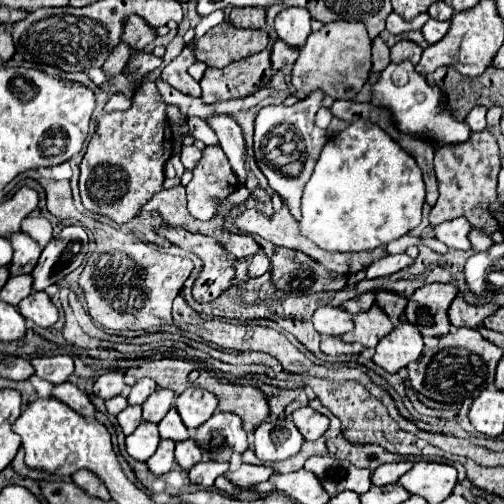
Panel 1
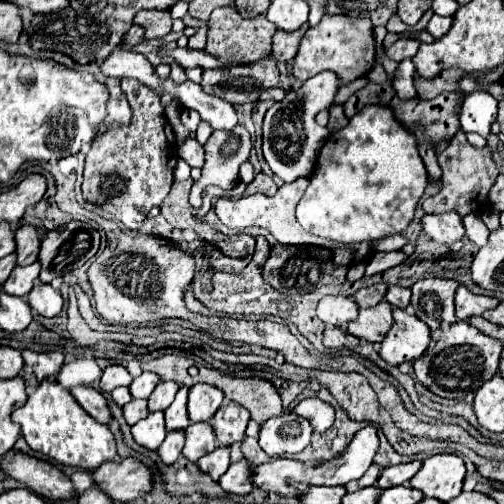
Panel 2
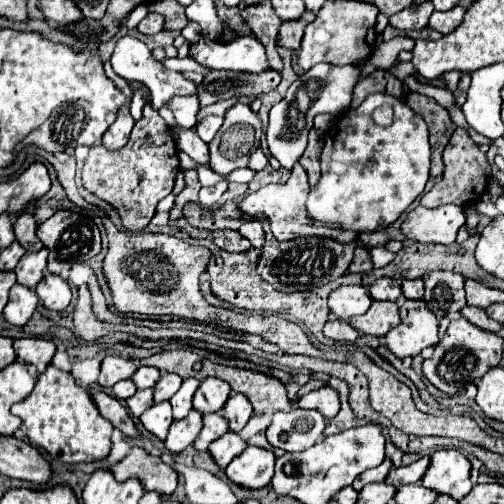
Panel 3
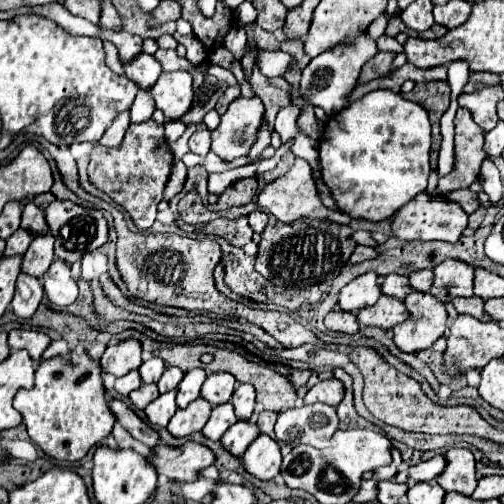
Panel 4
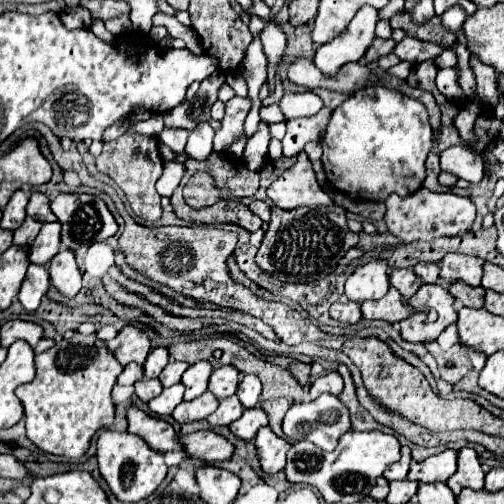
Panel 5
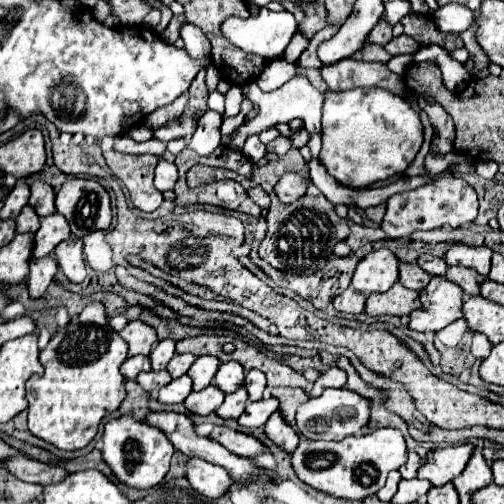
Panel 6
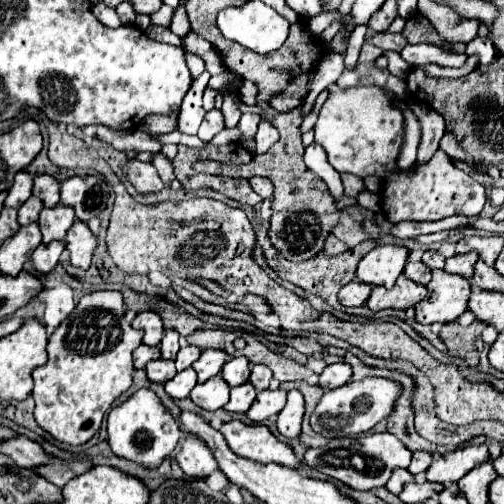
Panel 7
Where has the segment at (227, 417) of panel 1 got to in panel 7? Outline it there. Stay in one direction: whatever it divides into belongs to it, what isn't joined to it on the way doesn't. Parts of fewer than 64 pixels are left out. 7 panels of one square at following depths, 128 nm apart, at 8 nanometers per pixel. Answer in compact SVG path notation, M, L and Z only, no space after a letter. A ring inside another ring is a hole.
M254 364L248 382L256 388L256 392L262 392L262 390L268 388L270 378L272 378L272 372L268 372L268 368L264 368L262 364Z

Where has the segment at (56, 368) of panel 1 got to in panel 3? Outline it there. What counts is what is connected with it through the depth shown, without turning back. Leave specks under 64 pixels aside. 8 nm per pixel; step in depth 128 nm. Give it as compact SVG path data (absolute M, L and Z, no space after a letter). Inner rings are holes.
M20 338L20 340L14 340L14 350L20 360L30 362L32 366L36 366L38 372L44 372L52 362L56 346L54 342L42 340L42 338Z

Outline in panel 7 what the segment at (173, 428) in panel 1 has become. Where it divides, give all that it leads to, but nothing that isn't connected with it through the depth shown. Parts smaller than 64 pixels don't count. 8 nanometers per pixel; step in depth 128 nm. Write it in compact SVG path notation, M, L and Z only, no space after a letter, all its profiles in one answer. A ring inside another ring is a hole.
M204 350L202 356L192 364L192 368L198 374L198 382L206 382L208 378L216 376L220 372L220 368L224 366L224 362L228 360L228 354L220 352L220 350Z

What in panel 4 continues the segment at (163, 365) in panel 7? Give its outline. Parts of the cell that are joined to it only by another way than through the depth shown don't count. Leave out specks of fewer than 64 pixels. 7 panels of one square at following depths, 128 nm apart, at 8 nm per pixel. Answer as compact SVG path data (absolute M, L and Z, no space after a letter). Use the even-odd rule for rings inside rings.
M142 384L138 390L134 390L132 394L130 394L130 400L132 400L132 404L136 406L136 408L146 408L152 400L156 400L160 394L158 394L158 388L156 388L156 384Z

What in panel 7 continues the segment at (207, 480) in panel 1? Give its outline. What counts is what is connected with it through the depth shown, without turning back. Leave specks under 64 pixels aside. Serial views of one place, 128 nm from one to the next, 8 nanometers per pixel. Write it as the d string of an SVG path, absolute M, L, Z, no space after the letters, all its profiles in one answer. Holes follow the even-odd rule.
M264 390L264 392L258 392L258 396L256 396L254 404L250 406L250 410L246 412L246 416L254 424L260 424L262 420L278 414L280 408L284 408L284 404L286 404L284 390Z

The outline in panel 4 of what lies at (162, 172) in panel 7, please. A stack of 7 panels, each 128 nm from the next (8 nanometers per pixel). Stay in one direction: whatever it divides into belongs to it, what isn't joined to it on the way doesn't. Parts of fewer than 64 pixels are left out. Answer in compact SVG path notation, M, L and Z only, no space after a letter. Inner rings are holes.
M176 160L174 168L172 168L172 176L170 176L170 180L168 180L166 188L164 188L164 192L166 192L164 200L172 200L182 190L184 182L186 182L186 166L180 160Z

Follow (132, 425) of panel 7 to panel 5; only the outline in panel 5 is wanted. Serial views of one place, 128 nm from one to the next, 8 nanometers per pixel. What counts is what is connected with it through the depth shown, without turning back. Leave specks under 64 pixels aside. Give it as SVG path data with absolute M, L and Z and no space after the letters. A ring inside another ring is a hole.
M102 432L98 438L96 460L98 460L100 476L106 480L110 492L120 502L138 502L148 498L166 478L166 470L168 470L160 452L152 452L152 448L144 444L144 440L128 432Z

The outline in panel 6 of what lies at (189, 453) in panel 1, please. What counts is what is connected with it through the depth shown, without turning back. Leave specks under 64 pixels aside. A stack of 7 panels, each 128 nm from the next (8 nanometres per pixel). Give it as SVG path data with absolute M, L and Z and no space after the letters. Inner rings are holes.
M238 388L234 394L226 394L222 406L216 408L216 414L220 418L238 420L238 416L244 412L246 404L248 404L248 392L244 392L244 388Z

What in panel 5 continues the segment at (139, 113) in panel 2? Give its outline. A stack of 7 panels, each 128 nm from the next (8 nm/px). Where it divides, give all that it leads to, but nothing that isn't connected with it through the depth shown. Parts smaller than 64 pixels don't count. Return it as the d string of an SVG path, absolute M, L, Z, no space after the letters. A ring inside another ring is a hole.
M124 132L120 138L112 142L104 142L102 154L96 158L96 168L98 172L110 176L122 188L132 212L138 218L146 222L156 222L162 216L160 196L154 188L156 180L162 176L162 158L158 152L158 138L142 136L136 132Z

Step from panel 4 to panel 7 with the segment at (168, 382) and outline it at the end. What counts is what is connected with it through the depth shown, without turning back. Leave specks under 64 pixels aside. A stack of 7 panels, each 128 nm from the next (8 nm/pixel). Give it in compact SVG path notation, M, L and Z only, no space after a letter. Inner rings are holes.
M184 344L184 346L180 348L178 356L176 356L176 370L182 372L182 370L186 370L188 366L192 366L192 362L200 358L200 352L202 352L200 348L192 348L190 344Z

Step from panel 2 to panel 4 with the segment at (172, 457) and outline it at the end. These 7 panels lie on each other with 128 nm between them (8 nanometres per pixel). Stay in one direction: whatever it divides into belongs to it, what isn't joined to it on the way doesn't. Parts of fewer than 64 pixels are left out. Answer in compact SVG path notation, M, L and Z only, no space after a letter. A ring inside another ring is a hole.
M196 398L188 408L178 410L170 422L168 422L168 432L174 438L188 438L194 432L200 432L204 428L204 424L208 422L212 406L206 400Z

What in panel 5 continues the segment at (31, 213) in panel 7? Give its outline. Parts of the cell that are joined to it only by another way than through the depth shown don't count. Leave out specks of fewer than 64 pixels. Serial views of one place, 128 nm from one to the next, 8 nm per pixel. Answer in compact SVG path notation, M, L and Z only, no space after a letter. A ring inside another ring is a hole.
M26 218L24 224L22 224L18 230L14 230L14 240L12 240L12 244L16 244L16 246L30 246L32 240L36 238L40 226L42 226L40 222L36 222L36 220L32 220L32 218Z

